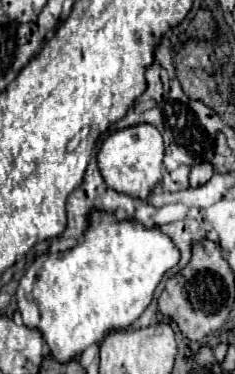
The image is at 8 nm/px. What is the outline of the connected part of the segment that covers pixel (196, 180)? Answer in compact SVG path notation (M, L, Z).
M199 162L197 166L191 168L189 184L191 184L193 188L195 188L195 186L201 186L201 184L205 184L211 176L213 176L213 164L211 164L211 162Z

